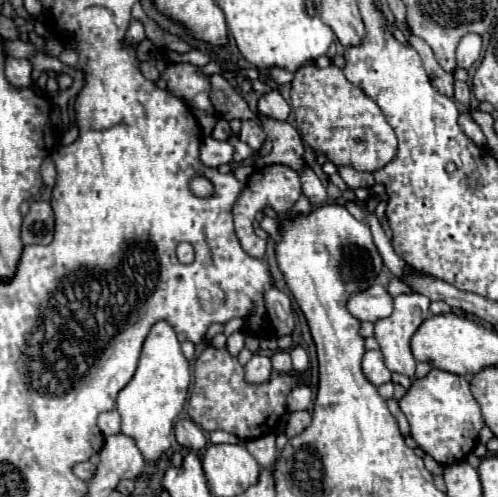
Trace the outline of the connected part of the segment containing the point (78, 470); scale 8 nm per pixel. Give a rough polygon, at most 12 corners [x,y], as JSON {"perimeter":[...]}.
{"perimeter":[[90,461],[74,465],[74,475],[88,481],[96,465]]}

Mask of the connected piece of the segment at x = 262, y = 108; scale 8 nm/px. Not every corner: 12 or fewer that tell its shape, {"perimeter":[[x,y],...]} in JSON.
{"perimeter":[[280,91],[260,97],[258,111],[286,121],[290,105]]}

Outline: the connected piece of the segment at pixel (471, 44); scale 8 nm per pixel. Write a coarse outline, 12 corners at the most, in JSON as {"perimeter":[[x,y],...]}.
{"perimeter":[[468,33],[460,39],[458,67],[470,69],[482,51],[482,37]]}

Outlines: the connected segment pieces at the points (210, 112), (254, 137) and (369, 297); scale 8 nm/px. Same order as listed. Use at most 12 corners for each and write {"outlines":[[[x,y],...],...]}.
{"outlines":[[[176,63],[164,71],[172,95],[186,99],[204,135],[216,113],[200,67]],[[242,121],[240,141],[254,151],[262,147],[266,133],[256,121]],[[386,287],[352,293],[346,309],[358,321],[392,313]]]}

